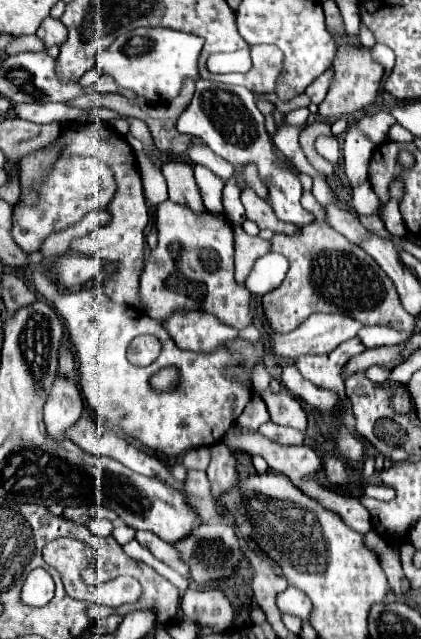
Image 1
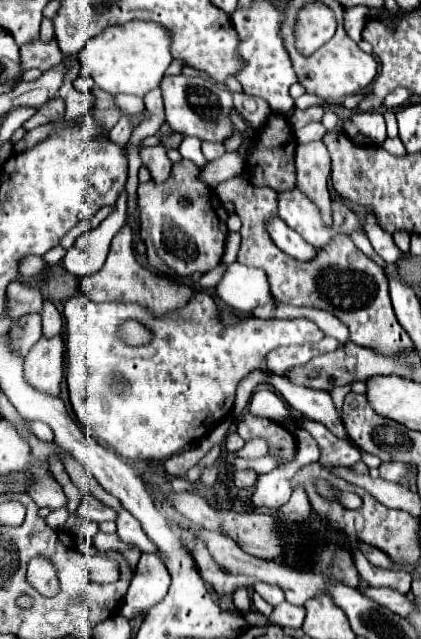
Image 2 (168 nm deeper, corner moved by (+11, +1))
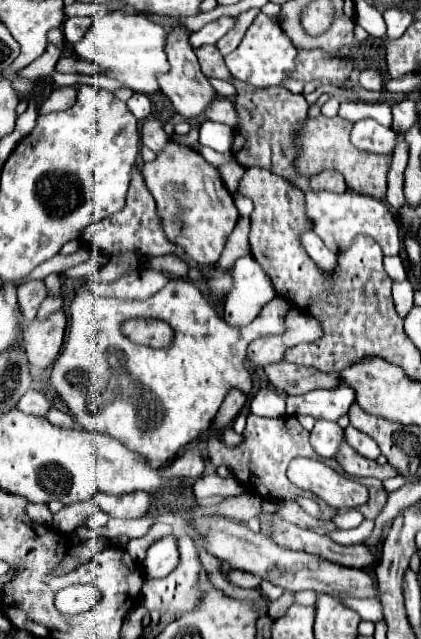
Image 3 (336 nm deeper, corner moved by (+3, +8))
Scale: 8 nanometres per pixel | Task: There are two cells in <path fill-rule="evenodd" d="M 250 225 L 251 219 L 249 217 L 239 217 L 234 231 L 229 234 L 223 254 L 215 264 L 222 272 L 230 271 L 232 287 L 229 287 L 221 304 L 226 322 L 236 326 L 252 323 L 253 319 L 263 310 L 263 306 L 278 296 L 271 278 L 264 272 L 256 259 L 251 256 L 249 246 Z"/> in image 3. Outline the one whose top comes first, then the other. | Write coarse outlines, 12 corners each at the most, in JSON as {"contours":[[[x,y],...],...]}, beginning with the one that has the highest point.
{"contours":[[[239,217],[215,264],[231,271],[238,258],[251,255],[249,217]],[[251,255],[236,260],[221,304],[231,325],[252,323],[278,296]]]}

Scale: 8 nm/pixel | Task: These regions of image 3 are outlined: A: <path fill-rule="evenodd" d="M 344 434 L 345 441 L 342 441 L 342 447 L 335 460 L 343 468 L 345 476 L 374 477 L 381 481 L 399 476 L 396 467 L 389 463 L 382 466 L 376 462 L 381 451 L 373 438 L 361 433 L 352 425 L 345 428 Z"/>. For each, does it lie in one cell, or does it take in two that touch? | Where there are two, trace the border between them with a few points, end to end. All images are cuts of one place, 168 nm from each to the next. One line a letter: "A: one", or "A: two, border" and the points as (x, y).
A: two, border (345, 440), (359, 453), (375, 460)

